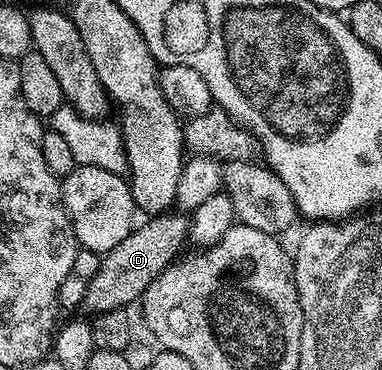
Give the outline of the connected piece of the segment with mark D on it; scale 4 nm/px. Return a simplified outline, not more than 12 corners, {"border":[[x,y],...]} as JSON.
{"border":[[151,216],[101,256],[81,310],[129,308],[189,238],[189,218]]}

